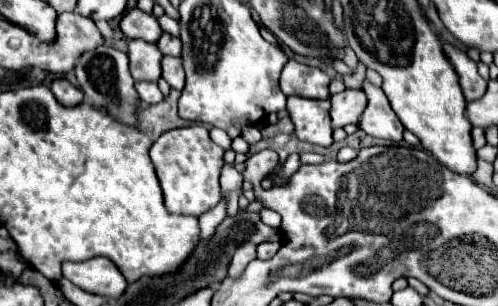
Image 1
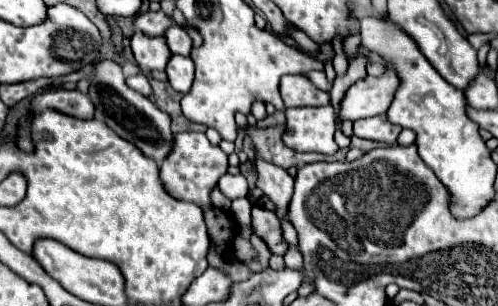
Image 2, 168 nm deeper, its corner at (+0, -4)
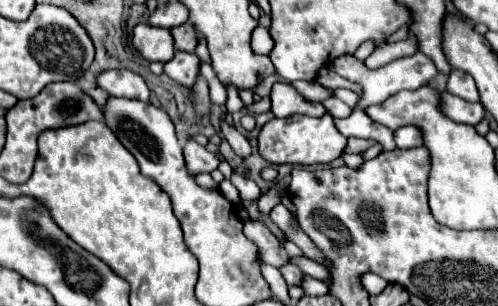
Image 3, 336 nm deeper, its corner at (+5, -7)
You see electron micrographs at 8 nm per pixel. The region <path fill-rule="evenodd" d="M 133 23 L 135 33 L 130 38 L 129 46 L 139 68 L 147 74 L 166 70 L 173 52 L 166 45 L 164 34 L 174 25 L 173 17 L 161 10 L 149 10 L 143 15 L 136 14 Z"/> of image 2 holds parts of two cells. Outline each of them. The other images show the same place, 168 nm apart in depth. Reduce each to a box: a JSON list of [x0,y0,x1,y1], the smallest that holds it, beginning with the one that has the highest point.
[[133,11,174,37],[129,31,173,74]]

